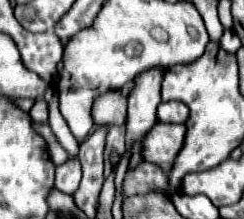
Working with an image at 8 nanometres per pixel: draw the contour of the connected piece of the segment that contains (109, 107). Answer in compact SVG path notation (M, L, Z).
M101 93L93 105L93 123L115 123L115 113L123 107L123 99L115 99L113 93Z

